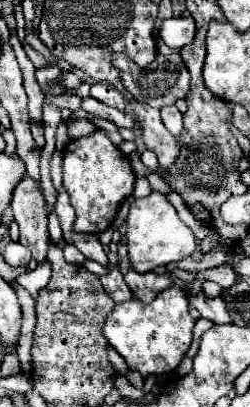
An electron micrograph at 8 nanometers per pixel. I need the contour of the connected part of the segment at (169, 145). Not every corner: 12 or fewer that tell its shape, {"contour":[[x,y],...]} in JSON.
{"contour":[[150,108],[146,148],[156,152],[160,168],[176,162],[180,148],[162,124],[160,110]]}

